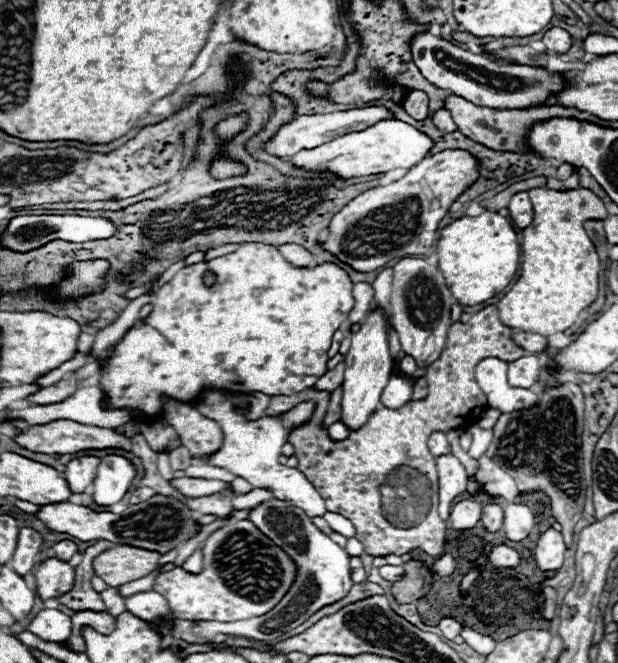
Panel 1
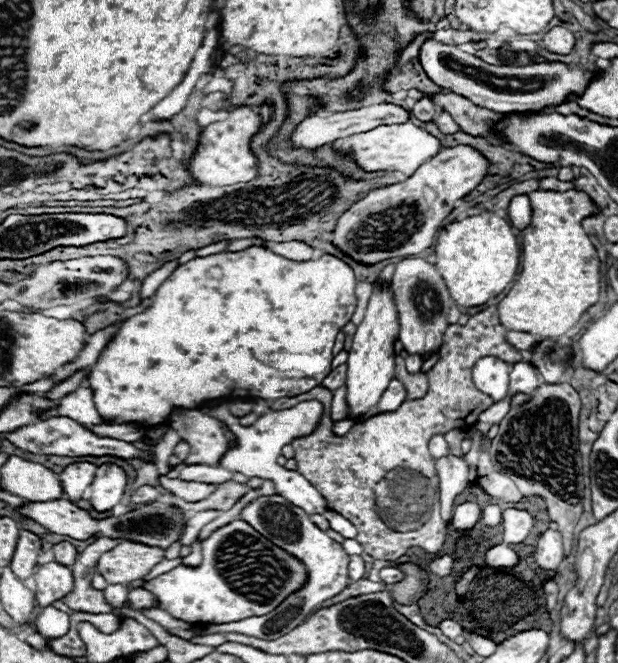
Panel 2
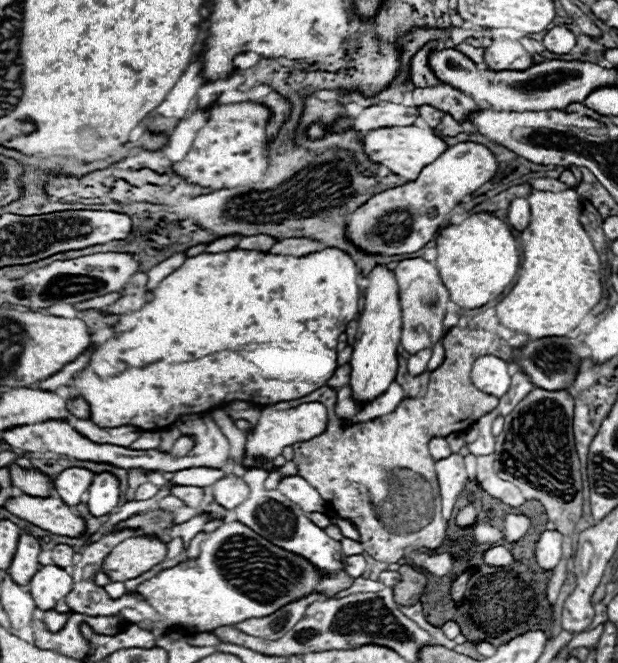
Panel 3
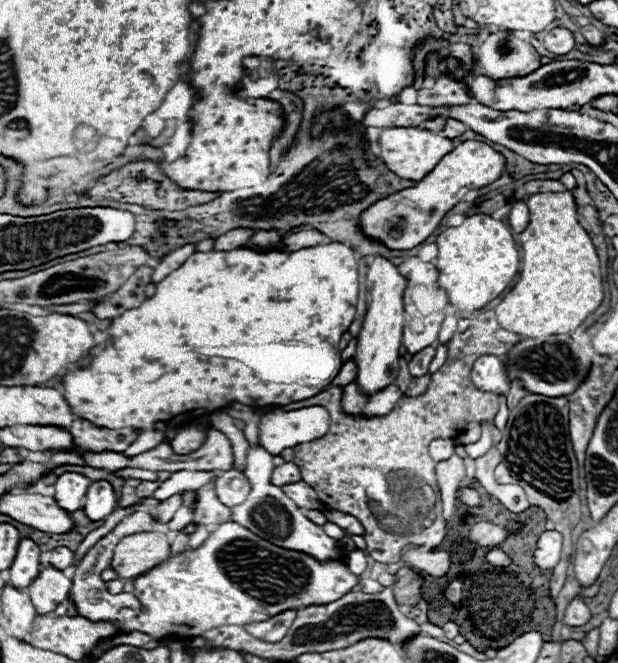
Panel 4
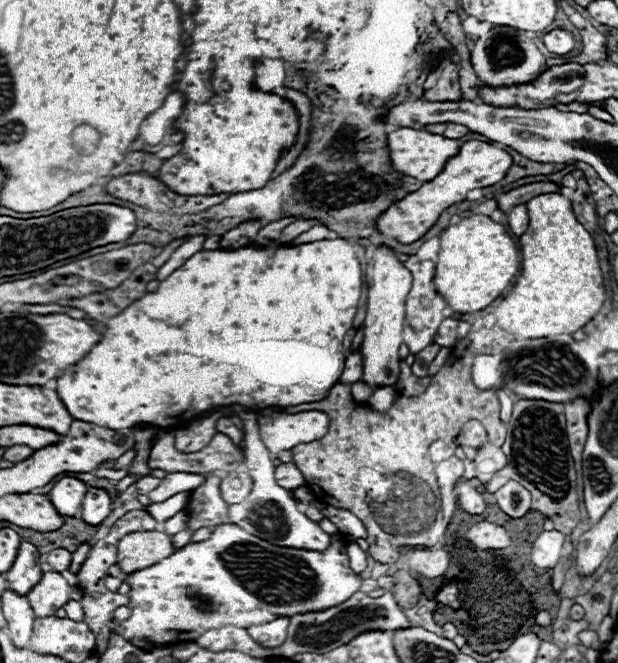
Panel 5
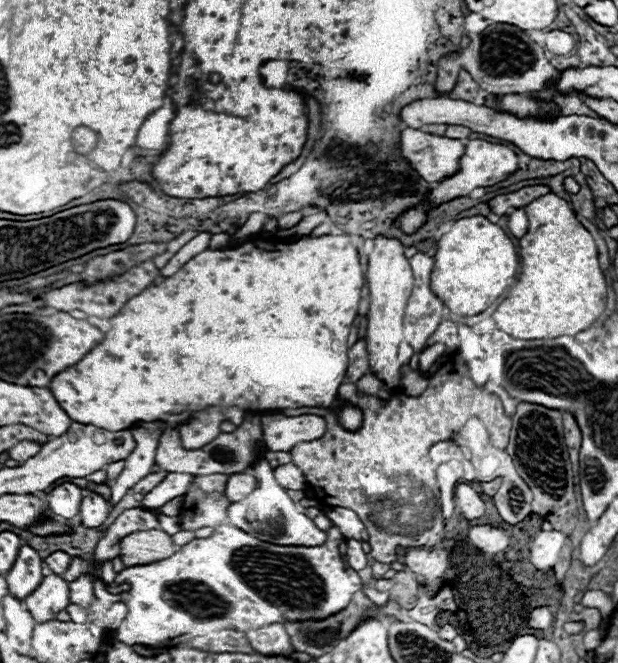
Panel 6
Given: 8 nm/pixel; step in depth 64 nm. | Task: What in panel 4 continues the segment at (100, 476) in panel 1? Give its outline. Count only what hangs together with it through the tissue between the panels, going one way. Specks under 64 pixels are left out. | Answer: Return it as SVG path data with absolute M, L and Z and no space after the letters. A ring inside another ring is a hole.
M94 480L88 488L84 512L90 520L104 520L116 508L116 492L108 480Z

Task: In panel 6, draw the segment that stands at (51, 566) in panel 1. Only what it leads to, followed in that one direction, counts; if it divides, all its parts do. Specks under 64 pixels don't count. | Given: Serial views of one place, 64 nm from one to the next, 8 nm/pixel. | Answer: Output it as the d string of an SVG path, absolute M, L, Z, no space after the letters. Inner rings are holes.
M58 574L44 576L40 586L34 590L34 594L28 594L24 602L26 608L34 614L36 622L52 620L60 610L64 610L70 604L68 582Z

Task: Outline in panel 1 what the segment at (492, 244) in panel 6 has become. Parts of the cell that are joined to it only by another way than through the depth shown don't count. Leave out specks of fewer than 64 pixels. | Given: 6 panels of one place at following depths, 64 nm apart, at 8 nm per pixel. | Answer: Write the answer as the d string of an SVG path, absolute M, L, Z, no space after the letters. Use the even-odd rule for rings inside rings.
M488 210L480 216L464 216L448 224L440 232L436 252L438 268L462 306L474 306L500 294L518 272L520 262L520 244L514 224L498 212Z

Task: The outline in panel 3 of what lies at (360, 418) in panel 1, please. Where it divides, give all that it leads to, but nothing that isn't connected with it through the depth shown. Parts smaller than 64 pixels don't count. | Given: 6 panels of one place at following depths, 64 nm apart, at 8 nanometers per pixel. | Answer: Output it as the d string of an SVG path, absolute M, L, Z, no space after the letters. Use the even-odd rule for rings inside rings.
M378 266L368 278L366 304L350 358L352 372L348 384L352 388L354 402L358 402L360 406L366 406L372 400L376 400L390 386L390 382L394 382L398 370L396 348L400 344L400 334L402 334L402 308L398 302L398 284L390 270Z

